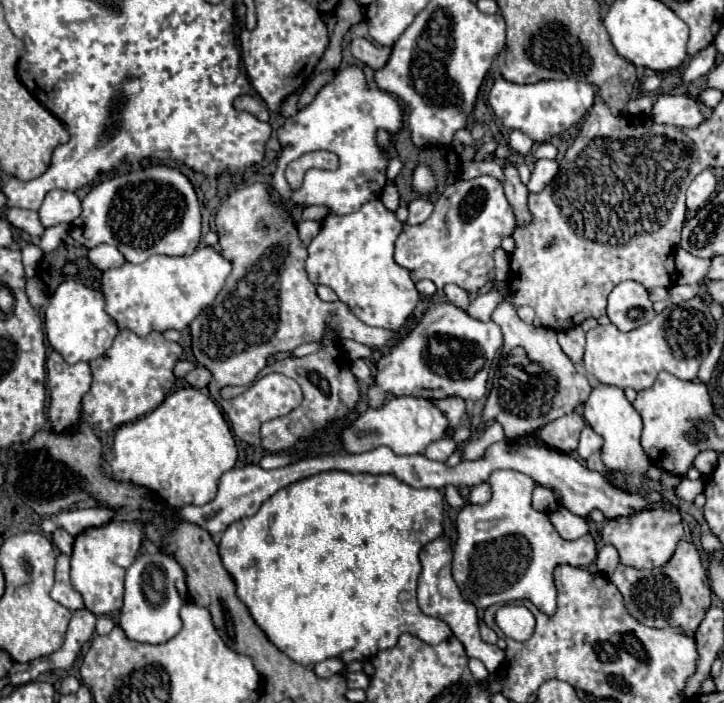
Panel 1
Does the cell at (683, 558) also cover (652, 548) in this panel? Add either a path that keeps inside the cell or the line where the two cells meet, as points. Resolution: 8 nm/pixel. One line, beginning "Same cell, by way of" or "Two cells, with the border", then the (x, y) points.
Two cells, with the border (621, 563), (641, 569), (665, 566), (674, 555), (681, 539), (686, 538)

